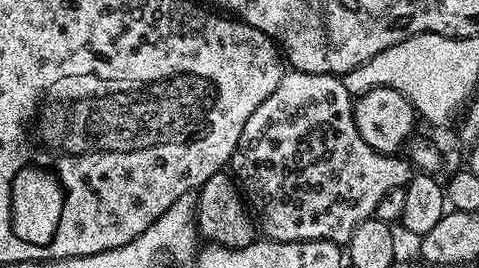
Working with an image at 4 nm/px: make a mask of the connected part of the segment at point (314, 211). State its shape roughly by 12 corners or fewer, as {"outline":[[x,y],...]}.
{"outline":[[285,72],[230,169],[267,240],[347,246],[411,160]]}

